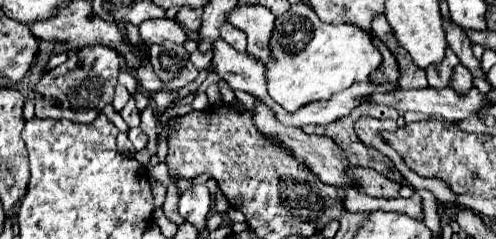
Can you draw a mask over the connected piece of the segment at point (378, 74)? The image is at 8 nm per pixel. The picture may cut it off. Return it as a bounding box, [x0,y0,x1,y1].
[370,37,399,84]

